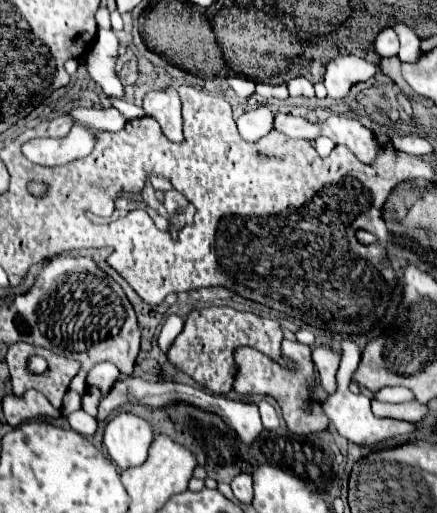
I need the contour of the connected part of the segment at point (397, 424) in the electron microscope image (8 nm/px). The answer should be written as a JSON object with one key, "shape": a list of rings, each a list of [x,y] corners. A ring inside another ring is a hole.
{"shape":[[[338,385],[338,391],[328,397],[322,405],[326,417],[334,423],[336,431],[346,437],[348,441],[356,443],[356,445],[364,445],[364,447],[370,447],[370,449],[376,449],[380,447],[382,443],[386,441],[392,441],[408,431],[414,429],[412,423],[406,423],[406,421],[396,421],[396,419],[380,419],[380,417],[374,417],[374,413],[370,411],[370,397],[366,397],[364,393],[352,393],[348,389],[348,385]]]}

